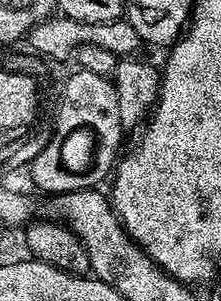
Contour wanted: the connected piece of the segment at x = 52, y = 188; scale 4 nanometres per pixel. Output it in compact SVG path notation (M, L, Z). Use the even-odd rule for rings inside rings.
M73 70L61 92L58 120L53 124L49 141L33 160L29 172L41 192L60 194L97 188L100 180L114 171L121 148L123 129L119 118L119 98L110 77Z

